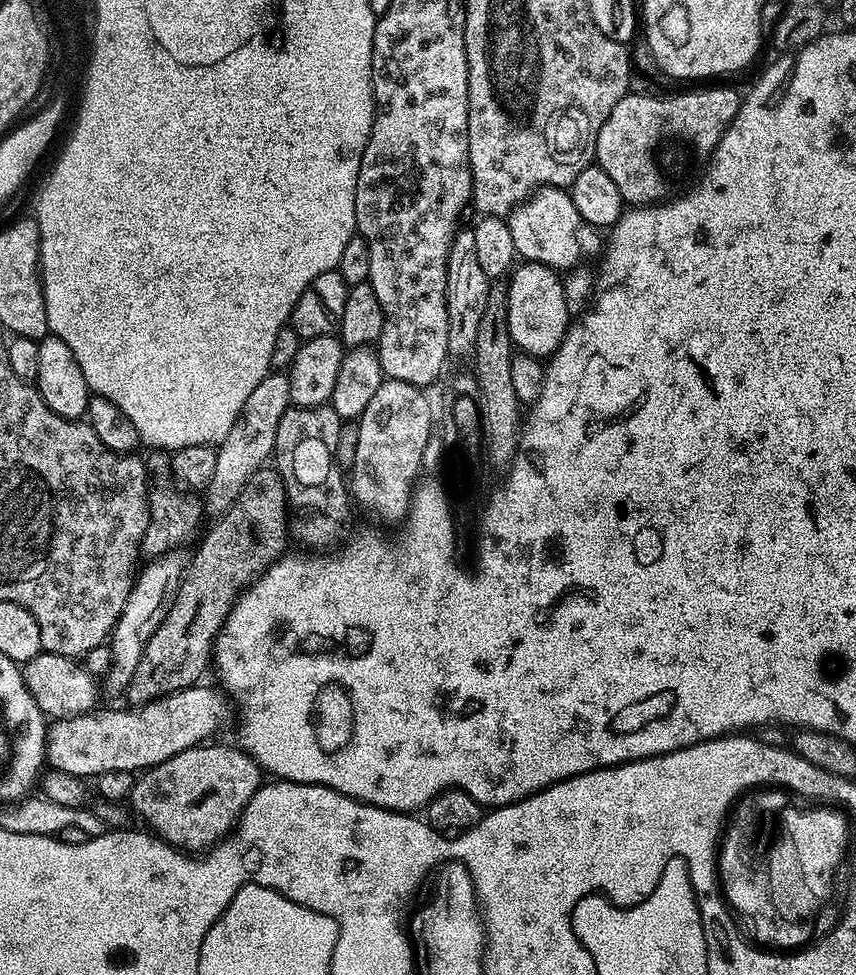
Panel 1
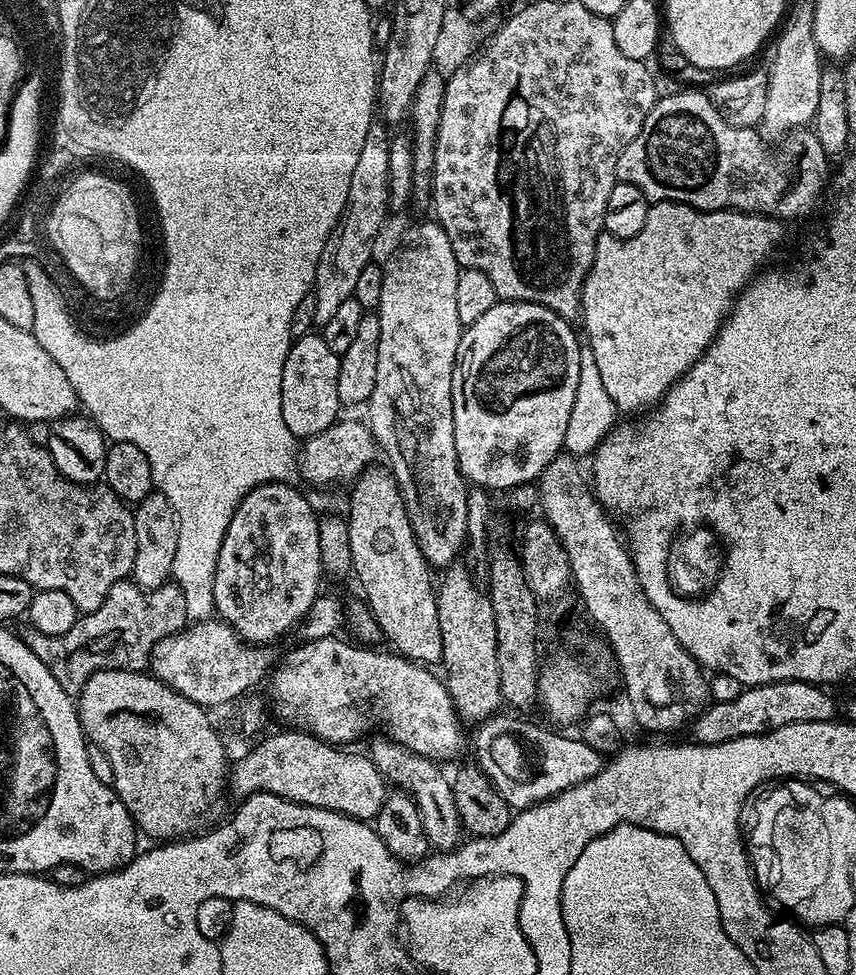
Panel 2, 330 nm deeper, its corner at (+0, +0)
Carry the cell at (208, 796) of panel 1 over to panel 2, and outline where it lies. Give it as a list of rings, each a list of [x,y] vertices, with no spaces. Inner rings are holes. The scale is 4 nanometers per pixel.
[[[301,729],[284,731],[288,732],[278,732],[264,739],[246,756],[233,761],[230,790],[236,797],[270,792],[296,803],[334,809],[365,822],[375,819],[385,802],[388,782],[367,753],[329,744]]]

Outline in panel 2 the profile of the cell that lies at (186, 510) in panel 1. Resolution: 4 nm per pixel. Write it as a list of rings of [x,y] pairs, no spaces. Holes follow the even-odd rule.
[[[127,579],[119,580],[117,584],[110,586],[102,606],[98,606],[98,610],[77,618],[74,626],[70,626],[70,630],[66,630],[64,636],[62,634],[51,636],[28,626],[25,627],[25,632],[22,632],[22,639],[24,645],[43,662],[46,670],[50,670],[50,674],[54,674],[58,686],[62,686],[62,690],[66,690],[68,696],[76,698],[79,697],[84,683],[96,672],[101,672],[107,668],[147,669],[155,644],[161,642],[168,635],[174,635],[188,623],[186,598],[176,583],[169,582],[151,590],[141,590],[137,584],[132,583],[131,579]]]

